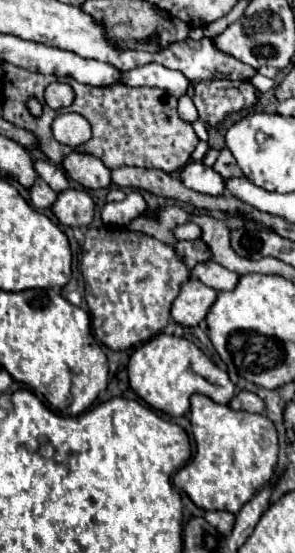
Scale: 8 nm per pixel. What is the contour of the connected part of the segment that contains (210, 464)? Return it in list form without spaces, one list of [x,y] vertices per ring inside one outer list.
[[[192,395],[190,423],[196,439],[196,455],[174,473],[174,485],[200,509],[224,509],[238,513],[240,507],[276,473],[278,435],[272,421],[264,415],[234,411],[228,405],[214,403],[206,395]]]

